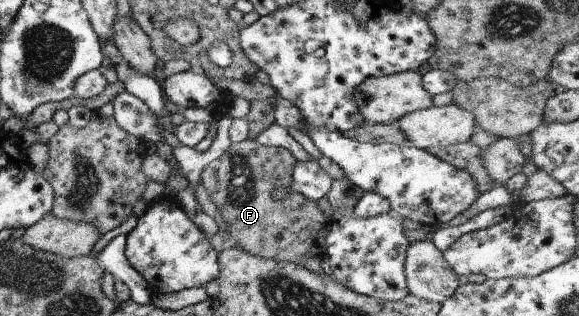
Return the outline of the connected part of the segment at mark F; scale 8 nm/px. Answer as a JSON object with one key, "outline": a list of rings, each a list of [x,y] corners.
{"outline":[[[252,100],[249,113],[246,117],[248,136],[241,142],[231,142],[228,149],[221,153],[215,165],[215,191],[208,193],[211,203],[217,208],[219,217],[225,222],[223,241],[226,246],[232,246],[245,254],[269,259],[275,262],[290,262],[303,267],[304,260],[311,257],[323,257],[325,252],[325,237],[330,229],[334,217],[323,214],[316,203],[302,197],[297,192],[290,191],[288,195],[278,201],[273,201],[270,196],[272,188],[290,188],[292,172],[296,160],[287,149],[279,147],[264,147],[253,140],[257,134],[266,130],[274,123],[274,103],[272,100]]]}

